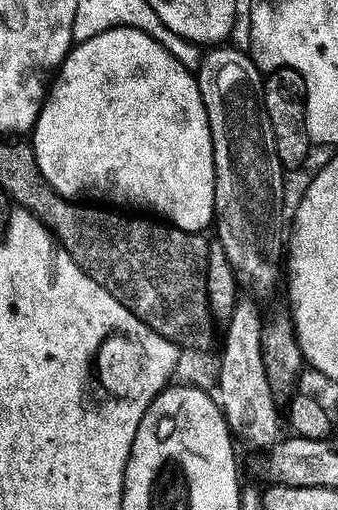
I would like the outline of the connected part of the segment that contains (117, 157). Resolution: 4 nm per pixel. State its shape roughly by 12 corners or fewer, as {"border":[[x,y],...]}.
{"border":[[148,33],[77,44],[32,132],[63,199],[215,226],[200,85]]}

